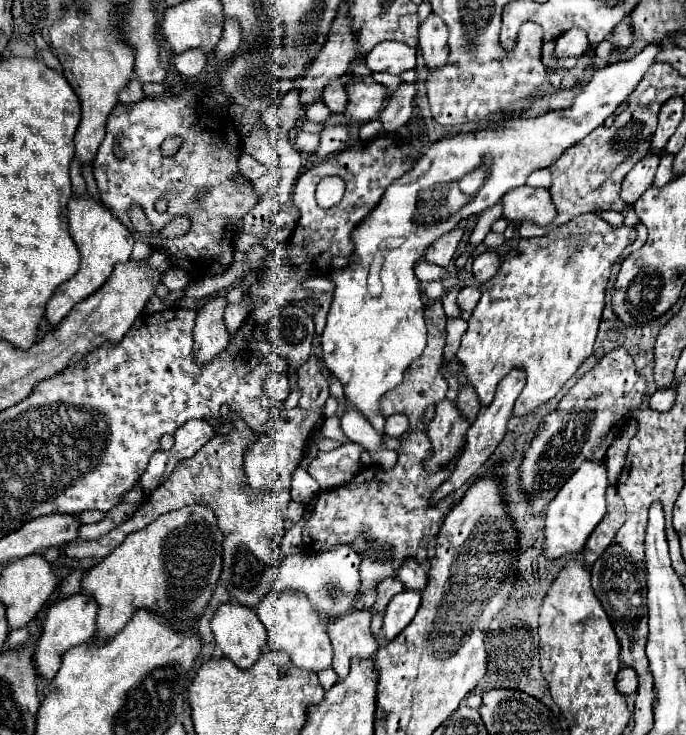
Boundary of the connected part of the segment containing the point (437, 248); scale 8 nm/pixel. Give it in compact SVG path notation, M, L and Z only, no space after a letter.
M455 227L451 233L445 233L443 237L439 237L439 241L433 241L425 253L425 259L429 263L435 263L435 265L441 265L441 267L447 267L459 247L463 239L463 227Z

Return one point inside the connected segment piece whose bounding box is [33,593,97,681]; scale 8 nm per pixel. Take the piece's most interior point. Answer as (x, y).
(69, 622)

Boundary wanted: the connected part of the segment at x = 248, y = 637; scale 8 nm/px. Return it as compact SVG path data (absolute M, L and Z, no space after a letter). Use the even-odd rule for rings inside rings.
M233 601L217 607L211 619L211 631L223 655L241 669L249 669L267 645L265 627L255 611Z

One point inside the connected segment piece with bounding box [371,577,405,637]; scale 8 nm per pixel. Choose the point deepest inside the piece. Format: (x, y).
(388, 588)

